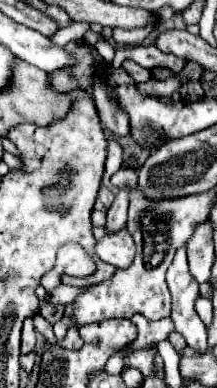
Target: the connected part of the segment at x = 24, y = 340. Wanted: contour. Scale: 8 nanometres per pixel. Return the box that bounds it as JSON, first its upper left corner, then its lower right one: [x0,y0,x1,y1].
[21,319,35,353]

